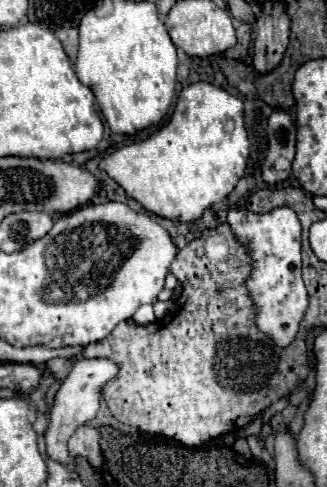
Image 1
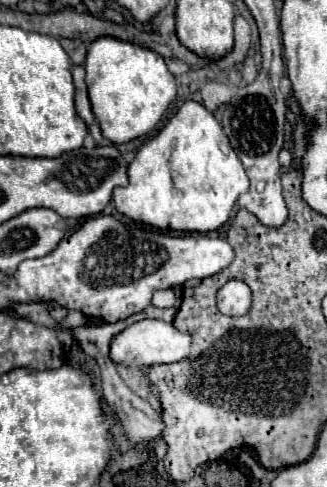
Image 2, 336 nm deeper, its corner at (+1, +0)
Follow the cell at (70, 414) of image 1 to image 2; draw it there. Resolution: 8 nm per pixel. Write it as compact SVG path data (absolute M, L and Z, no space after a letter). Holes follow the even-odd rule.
M141 320L115 336L115 340L111 342L111 348L109 348L109 358L115 364L135 366L135 368L169 364L169 362L183 360L189 354L189 344L191 344L189 334L175 330L173 324L167 324L161 320Z

